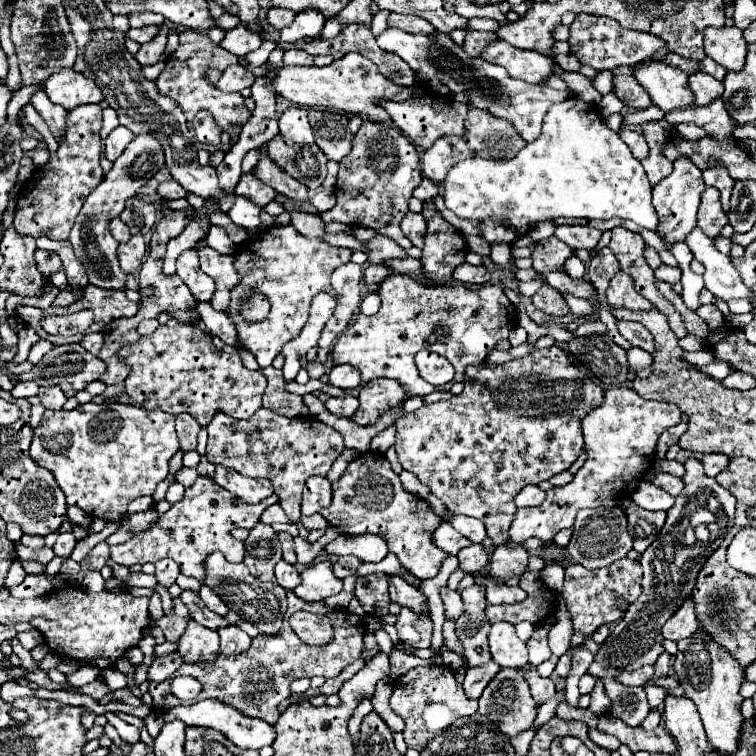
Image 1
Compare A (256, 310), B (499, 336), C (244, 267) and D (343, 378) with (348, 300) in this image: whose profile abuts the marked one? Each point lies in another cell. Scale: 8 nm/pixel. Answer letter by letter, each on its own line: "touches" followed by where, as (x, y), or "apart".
A: apart
B: touches (345, 329)
C: touches (330, 277)
D: apart

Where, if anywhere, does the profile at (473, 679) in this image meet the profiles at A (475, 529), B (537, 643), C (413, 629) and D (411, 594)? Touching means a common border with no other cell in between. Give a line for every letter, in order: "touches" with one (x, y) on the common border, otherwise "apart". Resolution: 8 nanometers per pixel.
A: apart
B: apart
C: apart
D: apart

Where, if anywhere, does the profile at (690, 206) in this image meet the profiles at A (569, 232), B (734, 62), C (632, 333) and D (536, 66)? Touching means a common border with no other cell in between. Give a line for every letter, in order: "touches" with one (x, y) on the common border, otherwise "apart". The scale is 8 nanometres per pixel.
A: apart
B: apart
C: apart
D: apart

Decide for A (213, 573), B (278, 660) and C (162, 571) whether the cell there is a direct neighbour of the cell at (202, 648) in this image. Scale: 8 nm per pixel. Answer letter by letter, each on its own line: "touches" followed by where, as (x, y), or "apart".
A: apart
B: touches (195, 662)
C: apart

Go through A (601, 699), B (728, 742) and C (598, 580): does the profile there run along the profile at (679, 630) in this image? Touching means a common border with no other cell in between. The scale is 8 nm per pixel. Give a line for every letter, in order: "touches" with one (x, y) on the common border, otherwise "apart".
A: apart
B: touches (690, 636)
C: apart

